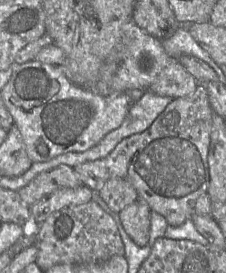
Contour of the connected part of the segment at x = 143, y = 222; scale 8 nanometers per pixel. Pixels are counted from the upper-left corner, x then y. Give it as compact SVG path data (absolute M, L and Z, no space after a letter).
M138 199L119 213L124 230L138 246L145 246L149 241L151 212L149 205Z

